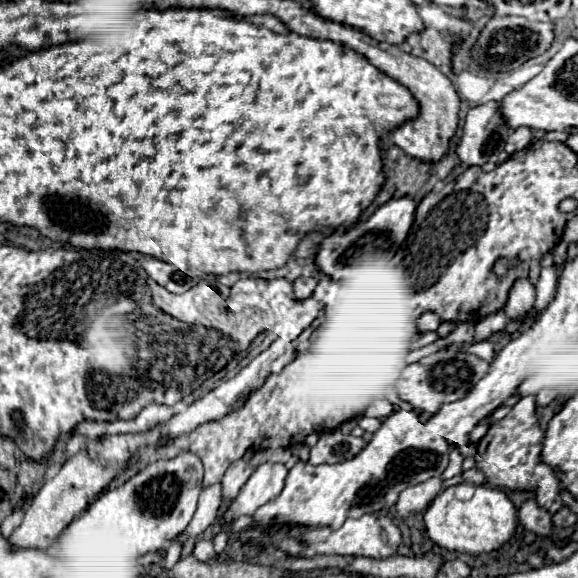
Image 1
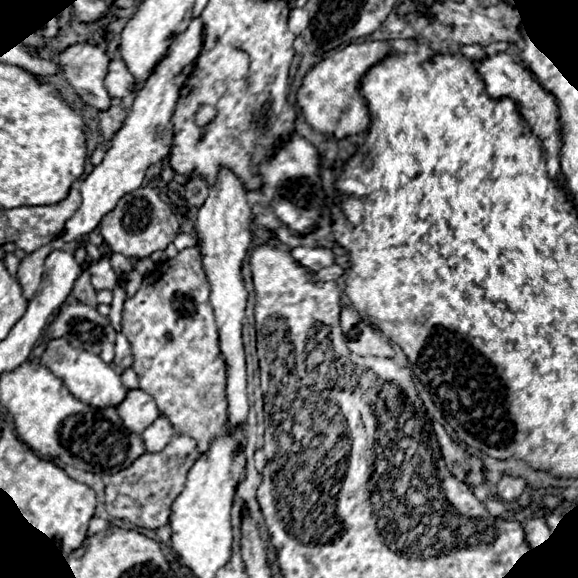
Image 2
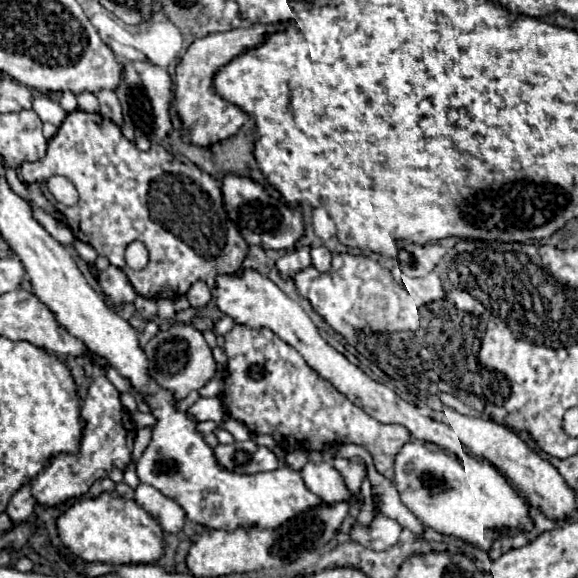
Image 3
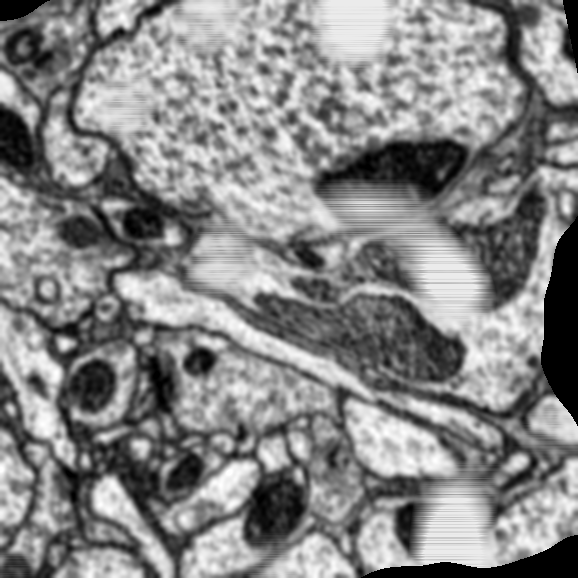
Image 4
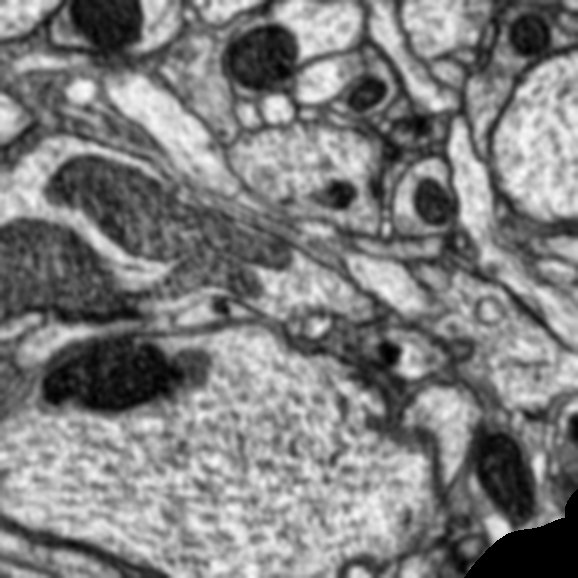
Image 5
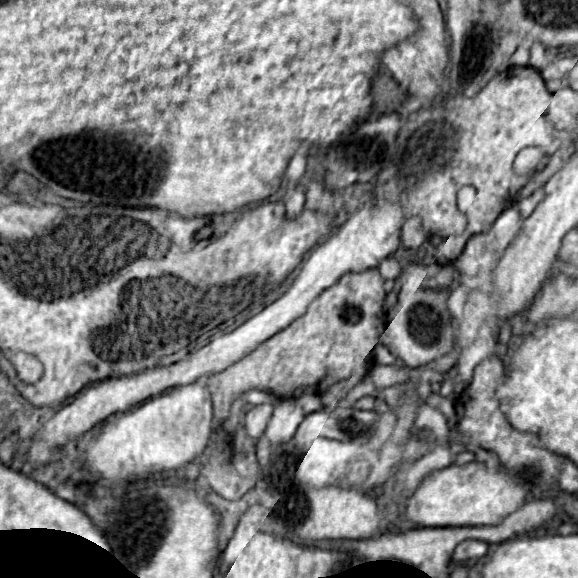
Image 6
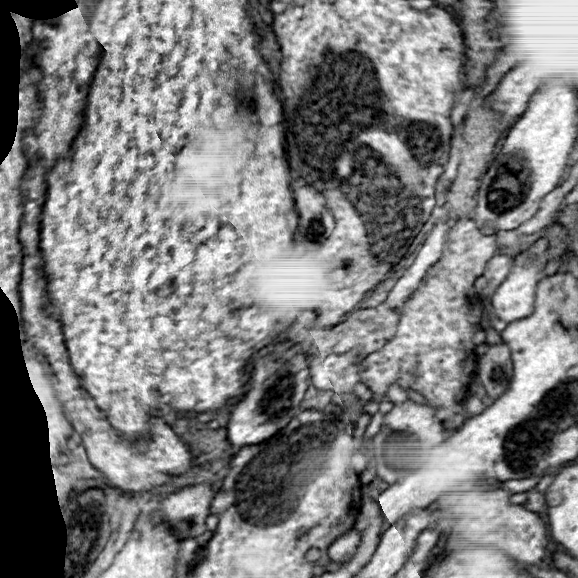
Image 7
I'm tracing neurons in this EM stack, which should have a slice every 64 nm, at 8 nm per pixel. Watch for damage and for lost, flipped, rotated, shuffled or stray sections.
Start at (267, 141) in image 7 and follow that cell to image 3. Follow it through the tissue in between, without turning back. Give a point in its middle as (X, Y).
(426, 114)

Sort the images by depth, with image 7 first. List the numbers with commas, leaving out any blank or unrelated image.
7, 1, 3, 6, 4, 2, 5

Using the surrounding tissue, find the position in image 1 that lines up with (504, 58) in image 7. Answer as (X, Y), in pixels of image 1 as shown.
(27, 484)

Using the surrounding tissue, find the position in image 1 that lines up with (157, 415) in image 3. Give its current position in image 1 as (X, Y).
(458, 428)

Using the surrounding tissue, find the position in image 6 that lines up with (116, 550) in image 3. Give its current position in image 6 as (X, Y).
(466, 514)

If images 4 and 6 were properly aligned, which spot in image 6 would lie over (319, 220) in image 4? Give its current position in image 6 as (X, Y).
(184, 190)

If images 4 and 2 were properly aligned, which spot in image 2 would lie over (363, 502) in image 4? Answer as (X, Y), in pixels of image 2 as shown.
(137, 531)

